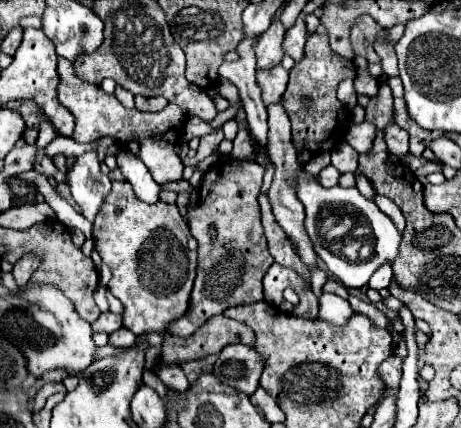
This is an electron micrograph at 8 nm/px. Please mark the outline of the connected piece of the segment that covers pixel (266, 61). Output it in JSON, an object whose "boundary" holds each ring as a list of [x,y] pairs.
{"boundary":[[[280,16],[272,18],[270,28],[258,38],[256,44],[256,60],[258,60],[258,68],[272,68],[278,66],[284,58],[284,48],[282,48],[282,40],[286,36],[286,28],[280,22]]]}

